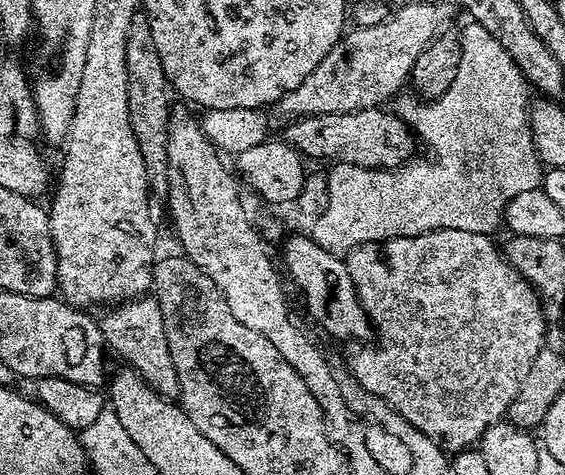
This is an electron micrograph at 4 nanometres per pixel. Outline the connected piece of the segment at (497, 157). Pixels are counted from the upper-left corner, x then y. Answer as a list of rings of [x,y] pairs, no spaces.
[[[470,24],[466,38],[461,39],[462,63],[453,84],[445,87],[442,95],[433,100],[414,98],[397,99],[396,113],[411,130],[417,141],[430,149],[427,162],[411,160],[394,170],[369,170],[343,162],[331,165],[326,174],[328,204],[320,217],[313,219],[312,237],[316,244],[337,256],[345,255],[365,242],[386,242],[390,238],[415,238],[433,230],[459,230],[476,234],[495,233],[504,218],[499,206],[446,206],[446,198],[470,198],[477,190],[510,190],[510,198],[522,192],[539,189],[544,166],[539,161],[534,139],[528,125],[528,83],[522,70],[500,48],[500,44],[487,30]]]

